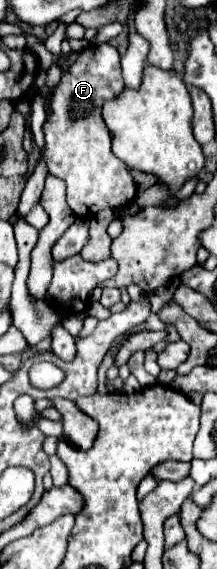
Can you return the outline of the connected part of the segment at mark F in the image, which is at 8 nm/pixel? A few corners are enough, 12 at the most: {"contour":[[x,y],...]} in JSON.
{"contour":[[90,45],[44,123],[48,171],[78,217],[134,203],[102,105],[124,89],[120,55]]}

